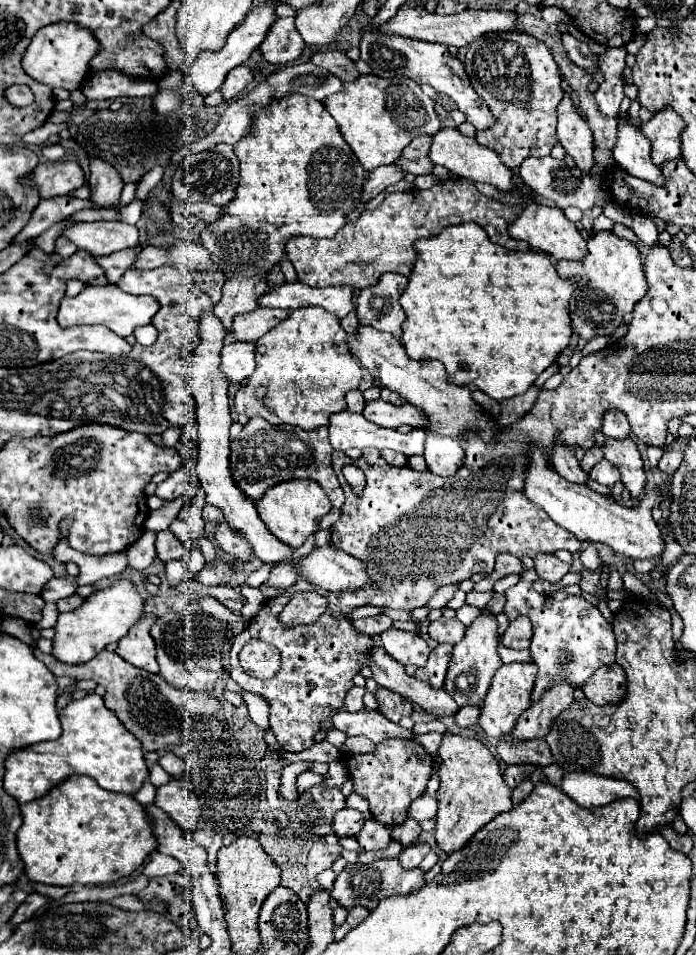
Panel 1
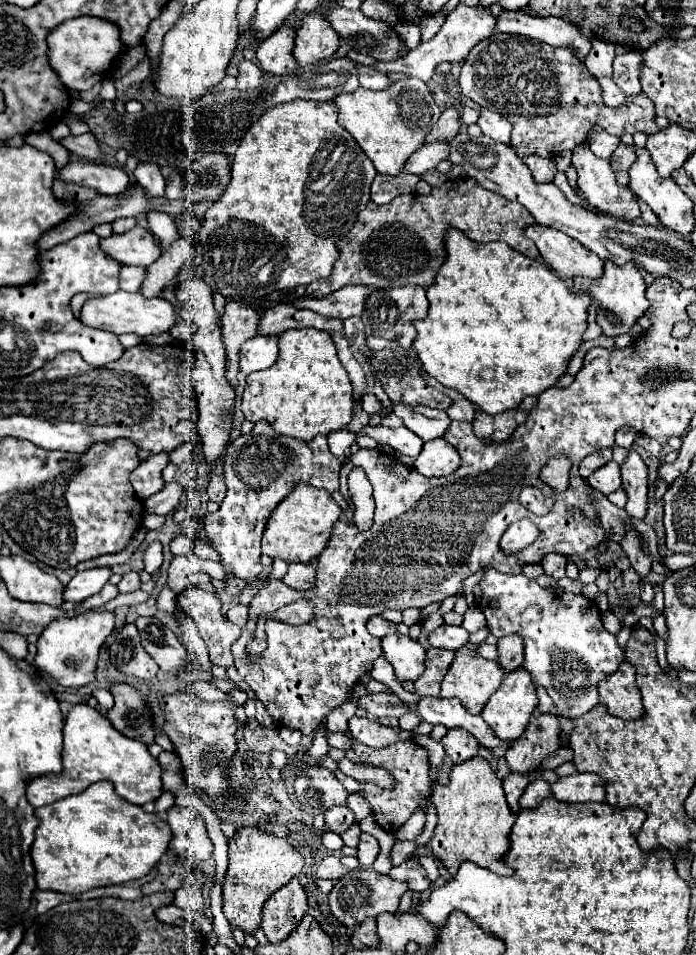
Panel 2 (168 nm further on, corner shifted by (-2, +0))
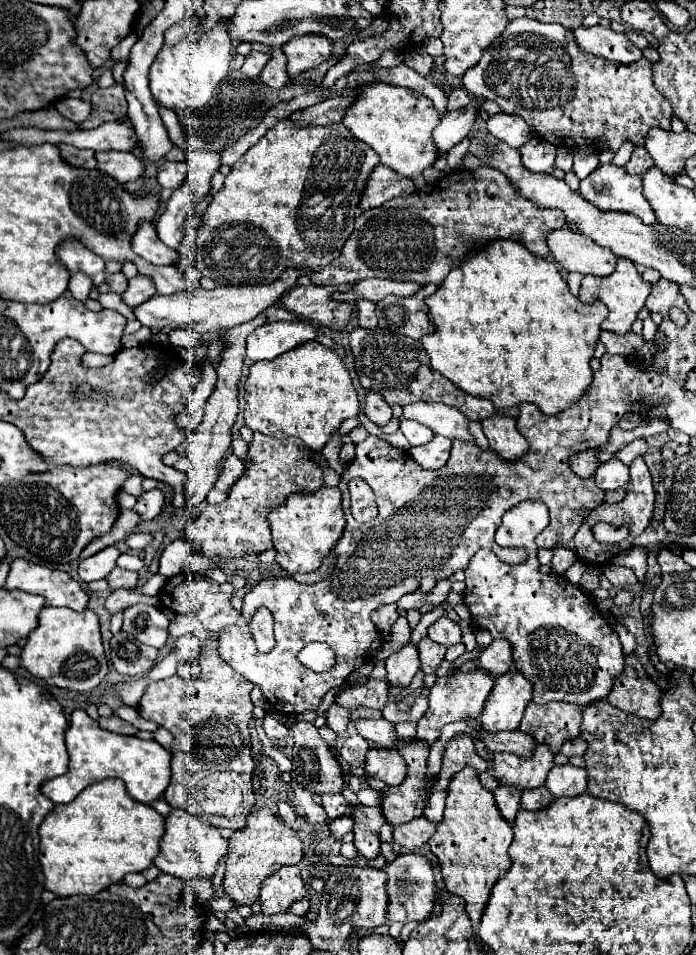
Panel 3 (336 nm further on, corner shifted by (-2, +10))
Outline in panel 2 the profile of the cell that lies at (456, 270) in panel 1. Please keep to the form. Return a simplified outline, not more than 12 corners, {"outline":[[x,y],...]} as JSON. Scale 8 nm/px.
{"outline":[[447,231],[413,347],[483,413],[553,387],[587,293]]}

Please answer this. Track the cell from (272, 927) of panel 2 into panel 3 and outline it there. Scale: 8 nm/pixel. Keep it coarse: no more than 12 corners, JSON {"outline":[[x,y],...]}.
{"outline":[[291,865],[263,881],[265,915],[285,913],[303,899],[305,883]]}

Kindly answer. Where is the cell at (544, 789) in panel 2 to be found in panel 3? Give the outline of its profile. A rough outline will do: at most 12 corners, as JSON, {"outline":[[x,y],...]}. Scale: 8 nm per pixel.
{"outline":[[547,787],[521,795],[521,809],[539,811],[553,803]]}

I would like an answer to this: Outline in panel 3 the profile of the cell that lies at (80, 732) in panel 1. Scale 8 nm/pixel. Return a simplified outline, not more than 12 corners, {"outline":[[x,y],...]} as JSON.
{"outline":[[73,711],[69,771],[41,789],[71,803],[87,785],[125,781],[151,805],[171,781],[171,751],[103,731]]}

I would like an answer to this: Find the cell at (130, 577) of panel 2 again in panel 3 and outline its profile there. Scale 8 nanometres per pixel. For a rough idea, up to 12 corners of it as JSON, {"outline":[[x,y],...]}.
{"outline":[[117,589],[107,597],[105,609],[113,615],[143,603],[157,607],[157,596]]}

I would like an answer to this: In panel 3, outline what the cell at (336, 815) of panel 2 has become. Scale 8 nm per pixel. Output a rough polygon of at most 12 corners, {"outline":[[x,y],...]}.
{"outline":[[325,793],[323,809],[329,819],[347,813],[347,801],[341,793]]}

